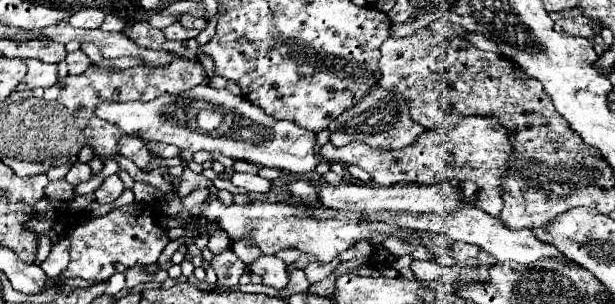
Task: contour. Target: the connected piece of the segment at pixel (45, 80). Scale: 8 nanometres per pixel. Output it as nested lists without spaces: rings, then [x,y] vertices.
[[[27,59],[27,75],[23,77],[17,91],[35,89],[35,87],[51,87],[57,83],[57,65],[43,63],[39,59]]]

